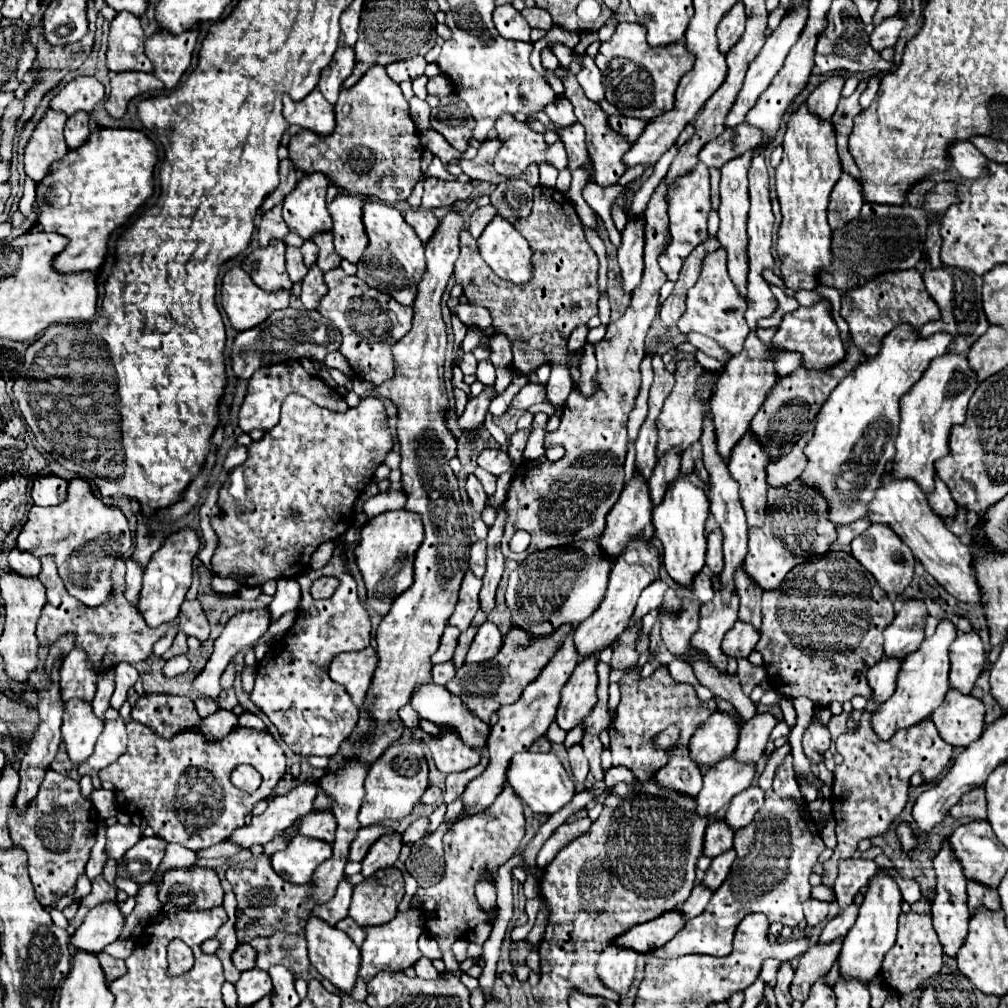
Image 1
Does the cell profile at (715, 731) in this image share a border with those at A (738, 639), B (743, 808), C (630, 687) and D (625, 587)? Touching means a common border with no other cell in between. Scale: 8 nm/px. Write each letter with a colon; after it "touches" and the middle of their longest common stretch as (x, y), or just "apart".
A: apart
B: apart
C: touches (700, 724)
D: apart

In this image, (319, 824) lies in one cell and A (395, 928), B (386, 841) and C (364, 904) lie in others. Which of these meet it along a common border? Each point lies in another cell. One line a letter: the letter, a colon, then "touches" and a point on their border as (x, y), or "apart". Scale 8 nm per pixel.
A: apart
B: apart
C: apart

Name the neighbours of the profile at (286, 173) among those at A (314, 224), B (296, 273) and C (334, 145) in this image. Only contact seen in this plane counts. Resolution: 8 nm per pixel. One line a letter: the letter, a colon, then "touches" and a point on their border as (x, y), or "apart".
A: touches (290, 192)
B: apart
C: touches (292, 164)

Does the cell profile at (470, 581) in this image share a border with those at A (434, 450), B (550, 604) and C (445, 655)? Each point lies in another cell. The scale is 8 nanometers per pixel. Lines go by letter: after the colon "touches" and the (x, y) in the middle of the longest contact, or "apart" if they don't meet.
A: touches (457, 597)
B: apart
C: touches (454, 626)

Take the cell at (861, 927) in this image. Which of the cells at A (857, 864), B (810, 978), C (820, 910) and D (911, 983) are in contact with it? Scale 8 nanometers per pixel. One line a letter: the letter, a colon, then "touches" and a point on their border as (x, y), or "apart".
A: touches (870, 879)
B: touches (841, 947)
C: apart
D: touches (893, 945)

